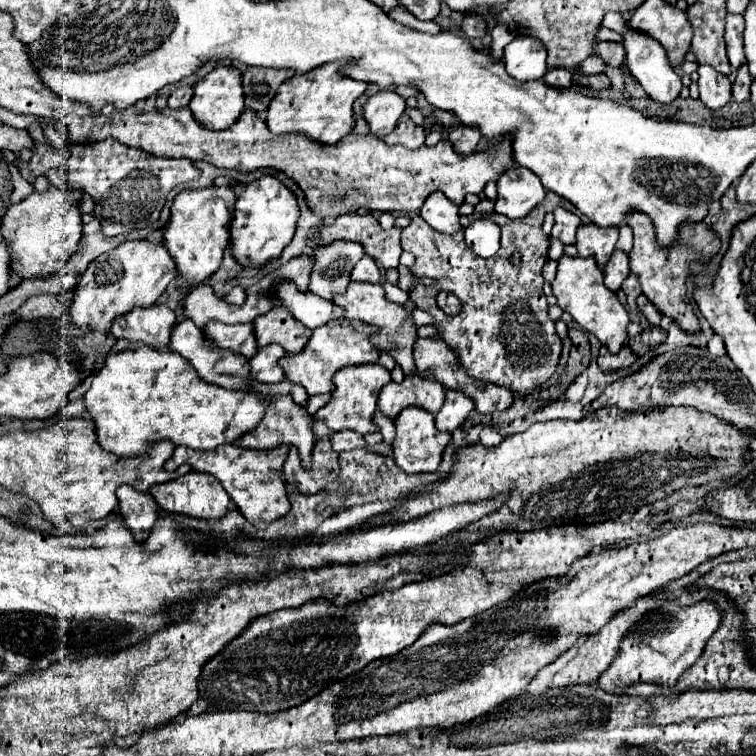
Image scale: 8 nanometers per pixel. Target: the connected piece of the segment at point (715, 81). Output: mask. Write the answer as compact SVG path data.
M698 66L698 86L700 86L700 100L704 106L718 110L732 98L732 84L728 76L712 70L712 66Z

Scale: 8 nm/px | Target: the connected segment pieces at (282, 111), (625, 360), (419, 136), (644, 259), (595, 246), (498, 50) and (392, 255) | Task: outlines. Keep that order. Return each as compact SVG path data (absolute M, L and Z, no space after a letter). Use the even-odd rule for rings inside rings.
M330 62L316 70L294 74L294 78L288 78L288 82L280 86L276 98L268 106L268 116L266 116L268 128L274 134L302 132L308 138L324 144L336 144L340 138L350 134L356 124L352 104L366 92L368 82L340 74L344 66L346 62Z
M624 344L624 346L620 348L620 352L616 352L616 354L608 354L606 346L602 346L602 348L600 348L600 354L598 354L598 366L600 366L602 370L626 368L626 366L630 366L634 360L636 360L636 356L632 354L632 350L630 350L628 344Z
M406 114L400 116L396 128L384 138L386 144L394 146L394 144L402 144L406 148L420 148L424 144L424 130L420 126L416 126Z
M632 210L632 214L628 214L626 222L634 230L634 246L630 250L630 270L638 276L642 292L650 298L650 302L664 316L670 316L674 322L678 322L678 326L682 330L698 332L700 324L698 324L696 314L692 312L692 304L686 300L684 282L690 276L692 260L704 260L718 252L720 236L704 220L688 222L688 226L680 226L680 242L676 242L676 246L668 246L668 250L664 250L664 246L656 246L656 230L654 230L648 214L640 214L640 212Z
M582 224L578 228L578 238L576 238L578 256L582 256L582 258L594 256L598 266L604 268L610 254L614 252L616 240L618 240L618 228L616 226L600 228L596 224Z
M498 23L491 31L492 47L490 55L494 59L500 59L503 56L504 48L510 43L514 36L505 24Z
M344 214L334 224L324 226L310 246L328 244L332 240L354 240L364 246L364 252L372 256L384 270L398 268L400 262L400 230L390 228L384 230L376 218L372 216L358 216L358 214Z

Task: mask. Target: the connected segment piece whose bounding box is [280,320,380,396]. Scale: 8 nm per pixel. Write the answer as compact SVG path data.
M332 320L332 322L328 322L328 326L320 326L320 328L312 330L312 336L302 352L292 354L292 356L286 354L284 358L280 358L280 366L284 368L286 378L294 384L304 386L310 396L332 392L334 390L332 378L340 368L352 366L352 364L378 362L378 356L380 356L378 348L374 348L368 340L368 336L374 332L376 332L374 326L366 326L362 322Z

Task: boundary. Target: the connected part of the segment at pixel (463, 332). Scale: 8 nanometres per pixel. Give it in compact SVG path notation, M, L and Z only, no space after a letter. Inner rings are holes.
M474 212L462 216L460 224L468 226L480 218L488 218L502 228L502 246L492 258L476 256L464 242L464 230L440 234L432 230L420 214L412 216L410 224L402 230L402 248L416 256L416 264L412 266L414 276L436 278L438 284L426 288L422 282L416 282L408 294L420 310L436 320L432 324L438 330L436 340L444 340L454 350L468 376L504 386L518 394L528 394L548 382L556 372L562 350L560 336L556 334L554 320L548 316L548 302L542 292L542 266L548 260L550 242L542 230L542 214L538 212L520 220L510 220L496 212ZM512 252L522 254L520 268L514 268L508 262ZM438 292L450 292L460 300L462 308L456 316L444 314L444 310L436 306L434 300Z

